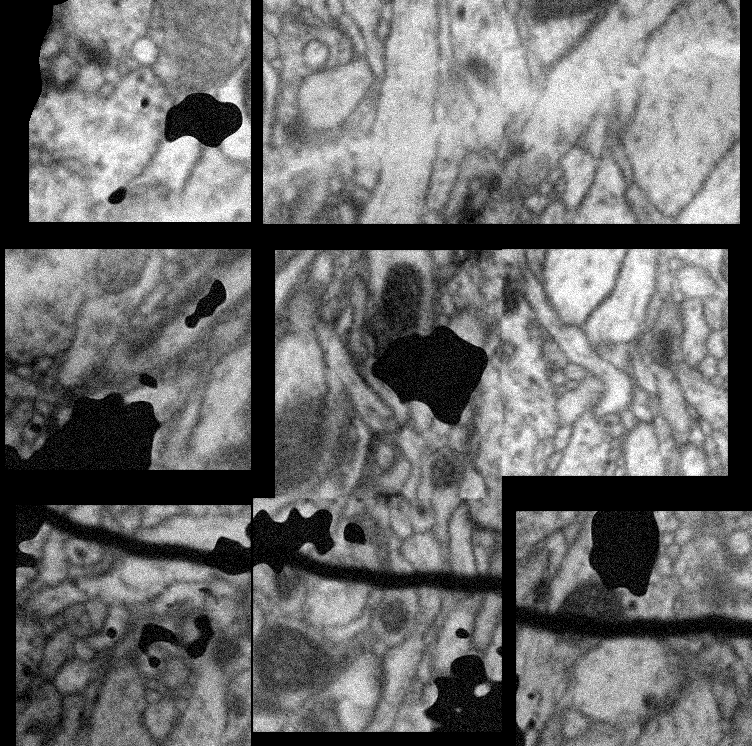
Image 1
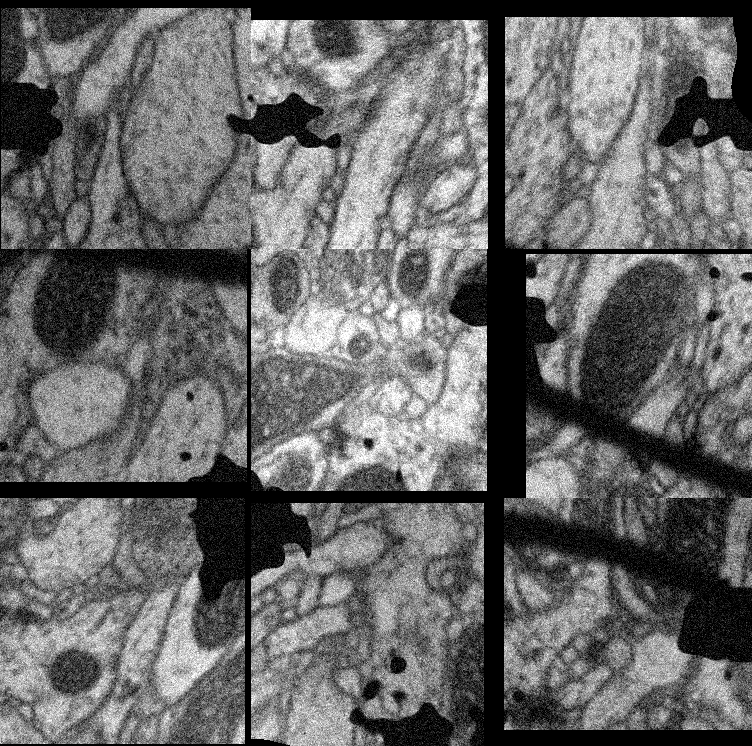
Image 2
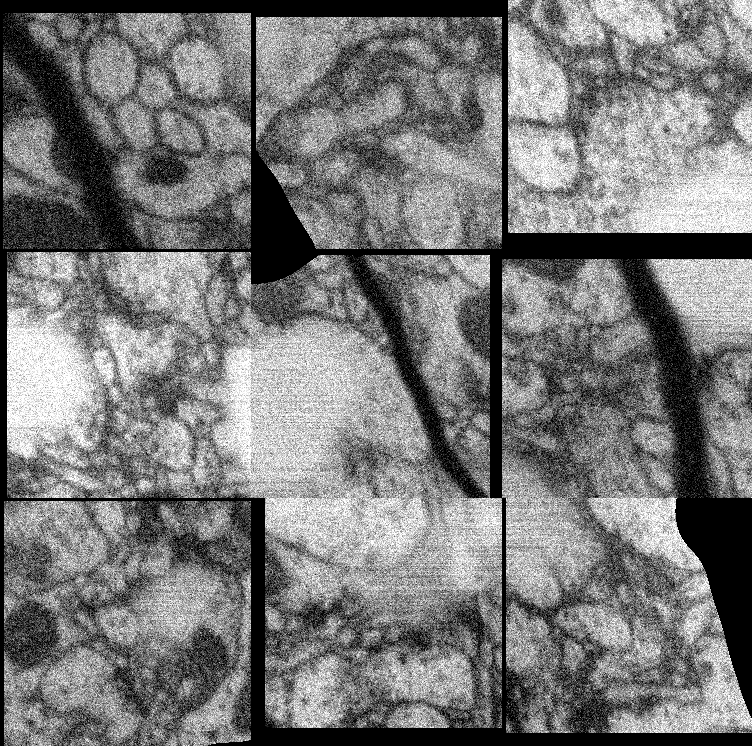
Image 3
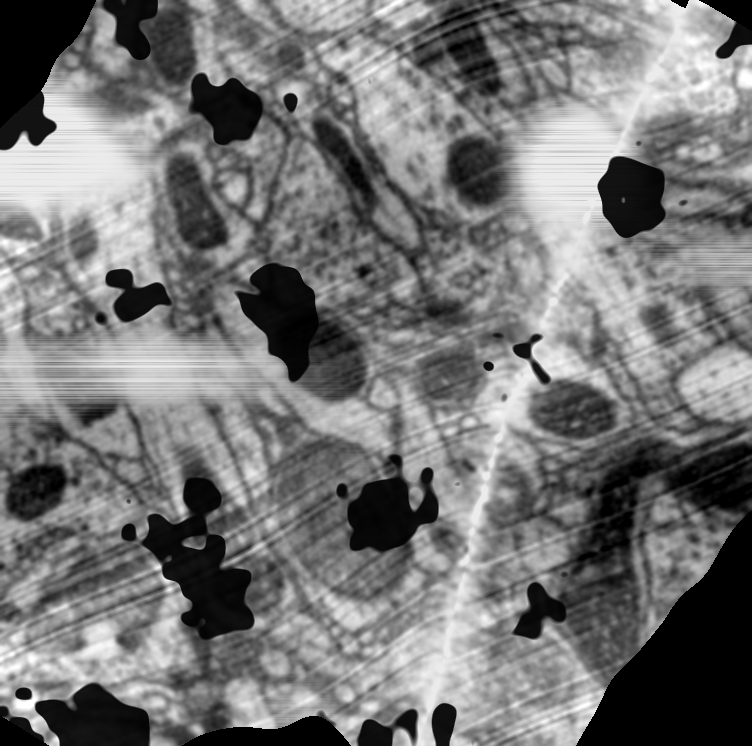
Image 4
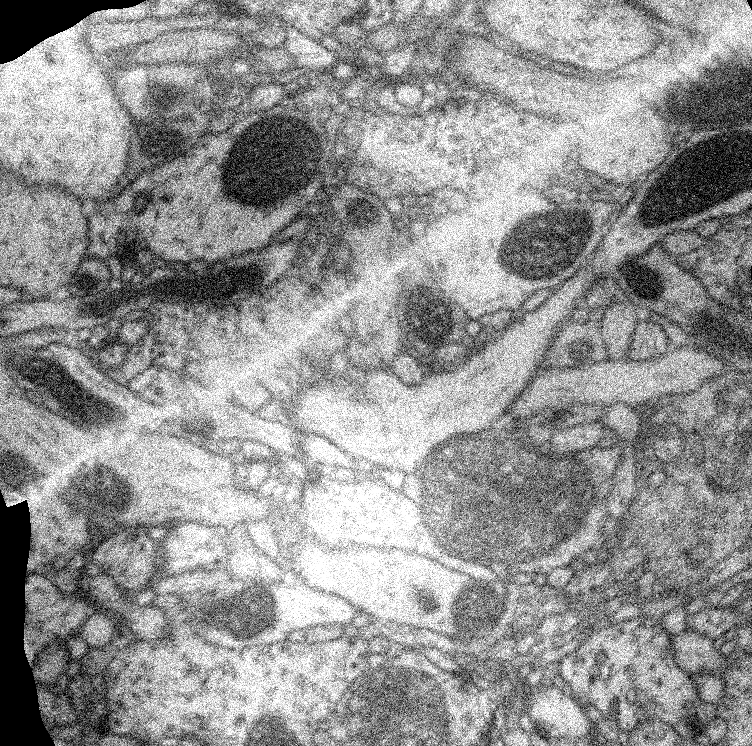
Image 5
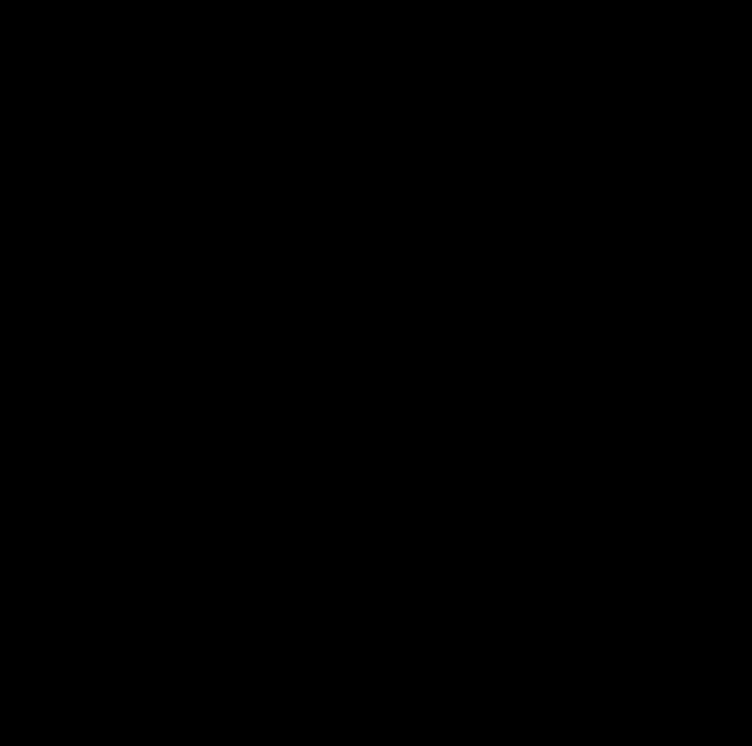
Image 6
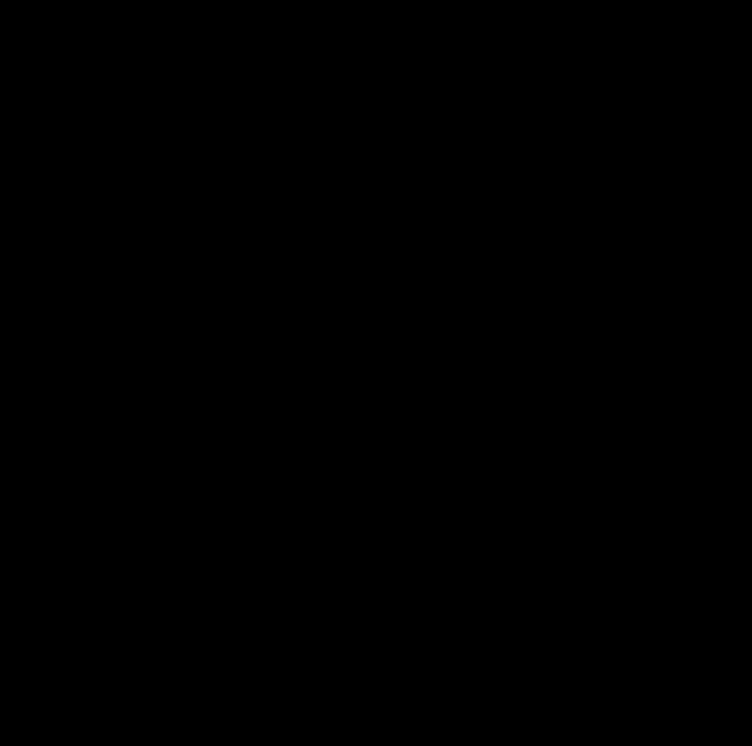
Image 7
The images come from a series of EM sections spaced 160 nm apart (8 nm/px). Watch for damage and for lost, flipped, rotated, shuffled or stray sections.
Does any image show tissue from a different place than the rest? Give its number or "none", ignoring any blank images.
3

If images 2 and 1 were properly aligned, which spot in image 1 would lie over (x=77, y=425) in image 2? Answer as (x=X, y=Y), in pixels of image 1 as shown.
(x=582, y=693)

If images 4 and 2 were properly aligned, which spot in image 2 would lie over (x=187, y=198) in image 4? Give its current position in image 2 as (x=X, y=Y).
(x=426, y=163)

